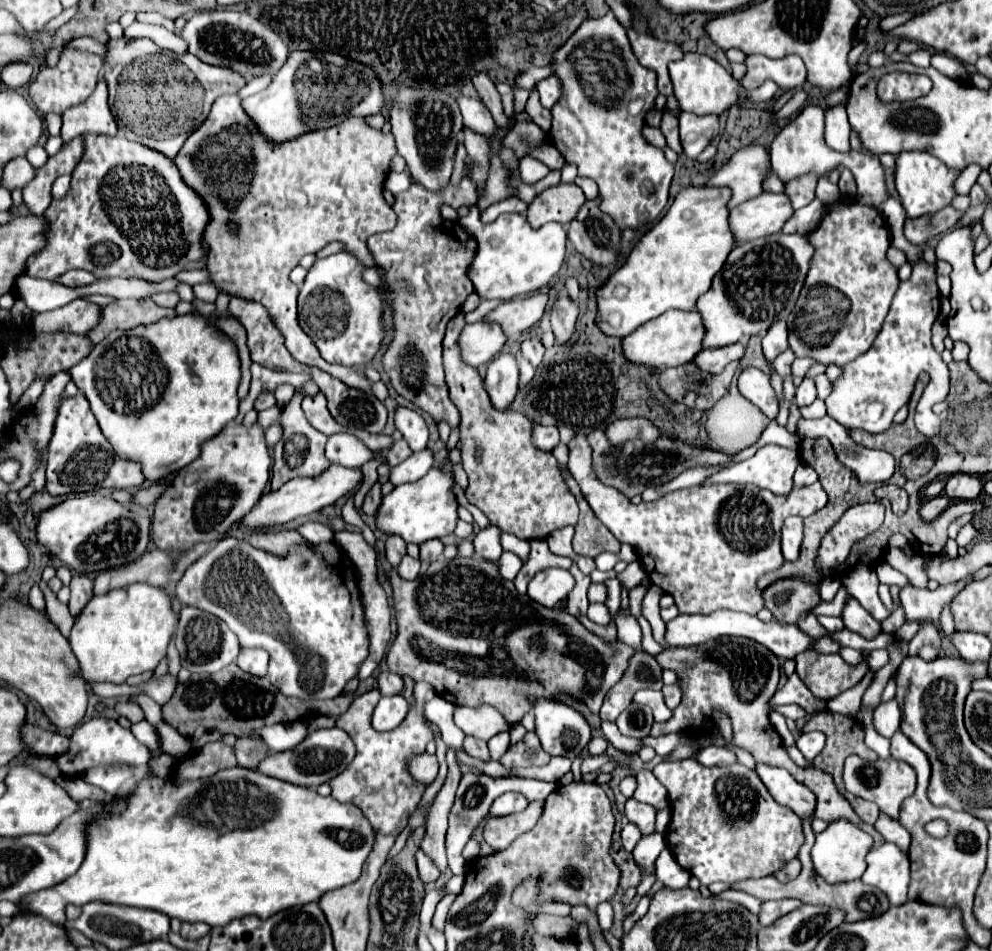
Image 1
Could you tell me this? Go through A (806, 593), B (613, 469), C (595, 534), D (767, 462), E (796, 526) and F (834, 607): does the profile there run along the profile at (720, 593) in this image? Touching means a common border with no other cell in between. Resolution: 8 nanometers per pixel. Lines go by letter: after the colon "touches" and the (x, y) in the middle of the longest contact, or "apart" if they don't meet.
A: touches (763, 598)
B: touches (597, 476)
C: touches (592, 509)
D: touches (753, 485)
E: touches (781, 534)
F: apart

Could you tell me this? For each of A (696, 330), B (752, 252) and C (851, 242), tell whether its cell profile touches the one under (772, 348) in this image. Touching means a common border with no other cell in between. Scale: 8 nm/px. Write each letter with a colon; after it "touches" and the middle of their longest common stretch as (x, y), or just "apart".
A: apart
B: touches (772, 325)
C: touches (787, 333)

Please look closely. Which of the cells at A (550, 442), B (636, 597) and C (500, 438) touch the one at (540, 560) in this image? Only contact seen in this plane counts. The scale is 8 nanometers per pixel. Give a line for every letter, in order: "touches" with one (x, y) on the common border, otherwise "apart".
A: apart
B: apart
C: touches (537, 538)

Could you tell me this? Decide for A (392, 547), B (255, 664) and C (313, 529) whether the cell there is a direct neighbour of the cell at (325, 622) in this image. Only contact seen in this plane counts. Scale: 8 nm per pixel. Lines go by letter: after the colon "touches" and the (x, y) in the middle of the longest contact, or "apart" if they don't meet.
A: apart
B: touches (265, 651)
C: touches (319, 543)

